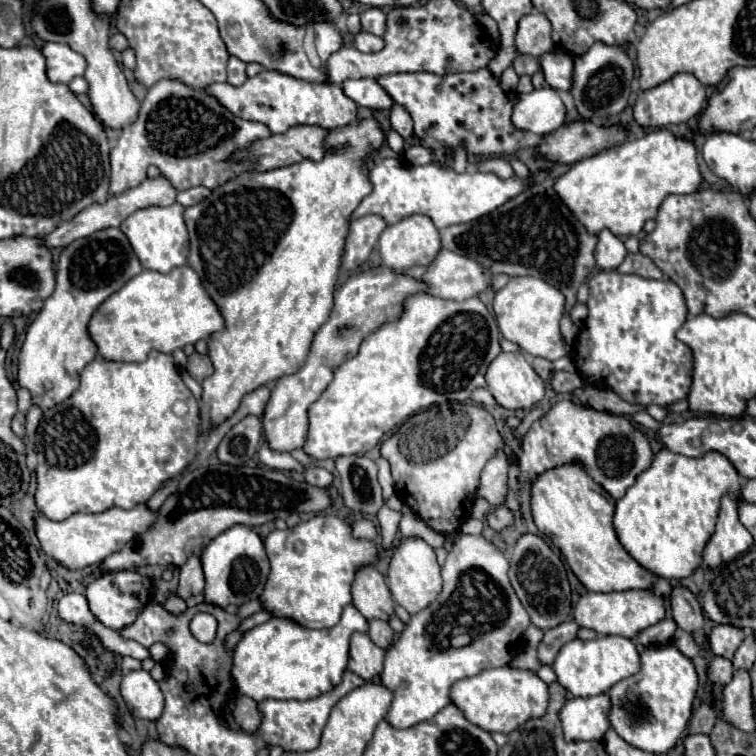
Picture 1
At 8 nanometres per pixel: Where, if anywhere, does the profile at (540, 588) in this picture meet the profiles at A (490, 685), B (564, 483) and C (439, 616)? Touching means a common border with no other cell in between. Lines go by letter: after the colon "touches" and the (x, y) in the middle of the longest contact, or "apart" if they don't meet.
A: apart
B: touches (560, 555)
C: touches (515, 591)

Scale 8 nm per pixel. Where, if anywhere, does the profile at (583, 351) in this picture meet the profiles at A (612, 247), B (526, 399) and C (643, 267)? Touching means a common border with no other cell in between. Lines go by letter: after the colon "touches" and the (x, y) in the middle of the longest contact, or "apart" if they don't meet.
A: touches (606, 270)
B: apart
C: touches (639, 275)

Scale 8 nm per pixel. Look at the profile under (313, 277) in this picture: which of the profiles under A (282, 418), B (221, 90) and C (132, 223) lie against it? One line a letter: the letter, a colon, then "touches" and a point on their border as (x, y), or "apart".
A: touches (312, 338)
B: touches (344, 126)
C: touches (187, 235)

